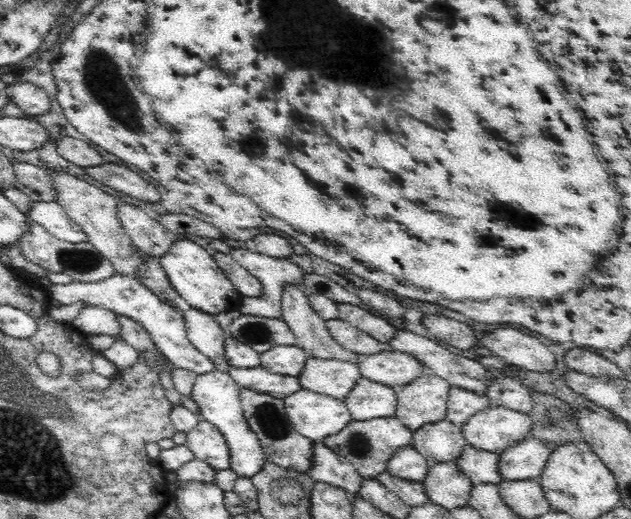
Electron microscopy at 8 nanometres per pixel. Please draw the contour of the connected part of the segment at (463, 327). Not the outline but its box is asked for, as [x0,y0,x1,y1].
[422,315,477,350]

